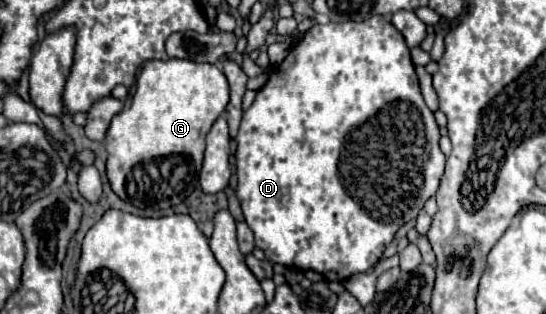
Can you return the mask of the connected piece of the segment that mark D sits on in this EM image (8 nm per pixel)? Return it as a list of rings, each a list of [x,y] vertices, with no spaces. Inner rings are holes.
[[[372,16],[370,20],[364,20],[364,22],[342,22],[342,24],[328,22],[328,24],[312,26],[304,34],[304,38],[290,48],[284,62],[272,68],[272,72],[268,74],[268,82],[258,90],[254,104],[244,112],[242,124],[236,136],[236,142],[238,142],[236,196],[240,200],[246,224],[254,232],[256,246],[266,254],[270,262],[284,264],[302,272],[314,270],[314,272],[320,272],[326,280],[344,282],[346,278],[354,274],[366,272],[372,264],[378,262],[384,248],[392,242],[394,234],[398,232],[398,228],[404,222],[414,220],[418,212],[422,210],[424,202],[436,194],[440,186],[440,178],[444,174],[444,162],[446,162],[446,156],[442,154],[438,146],[438,140],[440,140],[438,124],[434,120],[432,110],[426,106],[420,94],[410,50],[406,48],[402,36],[398,36],[398,30],[390,24],[386,16]]]

